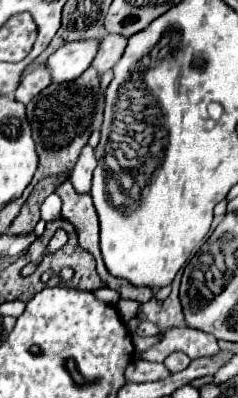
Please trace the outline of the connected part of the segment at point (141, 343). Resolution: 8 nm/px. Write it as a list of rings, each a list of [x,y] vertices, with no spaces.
[[[153,335],[153,337],[135,337],[135,339],[133,339],[133,345],[135,345],[137,353],[143,353],[143,351],[147,351],[149,347],[153,347],[153,343],[159,343],[159,339],[161,339],[161,335]]]

